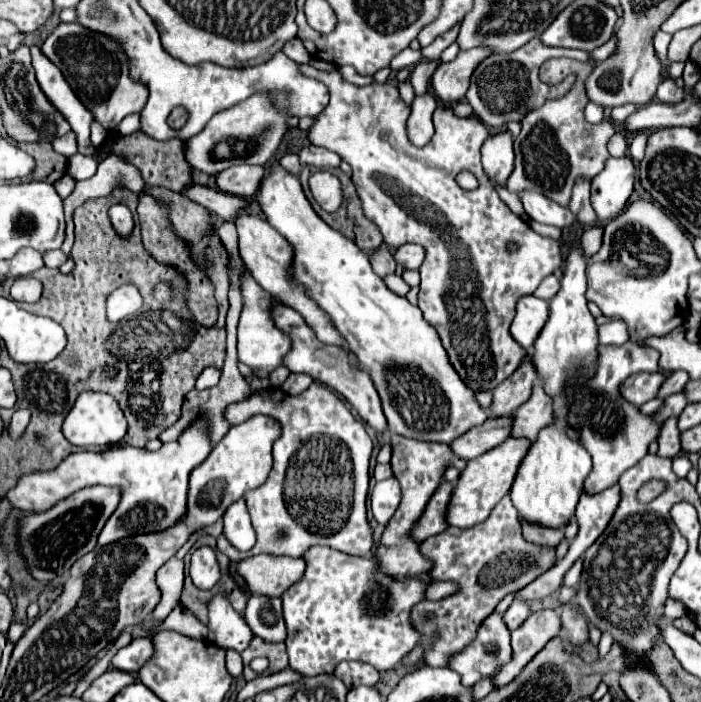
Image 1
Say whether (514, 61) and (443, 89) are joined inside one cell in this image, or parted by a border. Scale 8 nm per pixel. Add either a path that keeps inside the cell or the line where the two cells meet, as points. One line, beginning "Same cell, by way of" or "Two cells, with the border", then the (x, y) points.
Two cells, with the border (465, 99), (466, 92), (470, 87), (471, 77), (474, 75), (476, 68), (483, 61), (486, 61), (490, 56), (495, 55), (495, 53)

